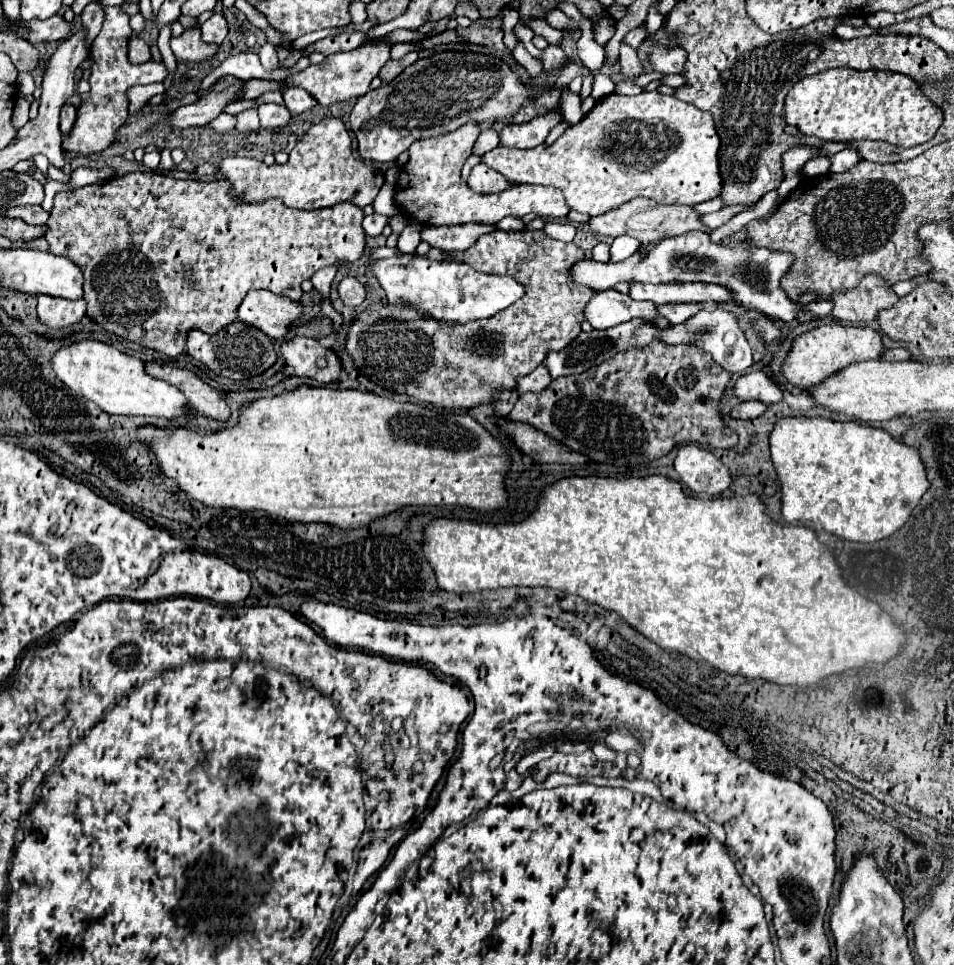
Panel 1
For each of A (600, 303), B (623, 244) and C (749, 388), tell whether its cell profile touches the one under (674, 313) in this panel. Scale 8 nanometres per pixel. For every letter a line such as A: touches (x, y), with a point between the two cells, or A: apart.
A: touches (662, 315)
B: apart
C: apart

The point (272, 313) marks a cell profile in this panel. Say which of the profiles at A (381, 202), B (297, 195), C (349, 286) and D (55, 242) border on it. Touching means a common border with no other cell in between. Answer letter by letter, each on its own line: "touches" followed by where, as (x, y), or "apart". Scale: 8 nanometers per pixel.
A: apart
B: apart
C: apart
D: touches (266, 289)

